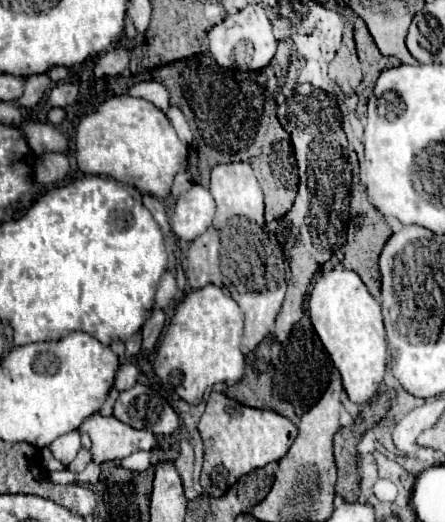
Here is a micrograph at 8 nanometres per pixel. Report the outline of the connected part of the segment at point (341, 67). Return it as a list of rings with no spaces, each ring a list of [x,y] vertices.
[[[344,43],[338,49],[334,61],[330,63],[330,79],[338,83],[344,95],[356,93],[356,87],[362,83],[362,71],[352,43]]]

